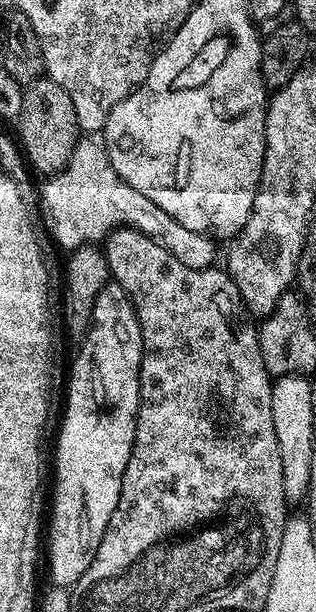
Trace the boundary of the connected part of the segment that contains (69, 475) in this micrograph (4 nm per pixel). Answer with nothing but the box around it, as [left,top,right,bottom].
[49,281,141,588]

